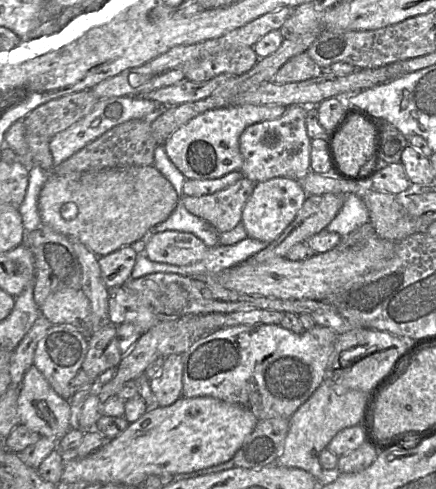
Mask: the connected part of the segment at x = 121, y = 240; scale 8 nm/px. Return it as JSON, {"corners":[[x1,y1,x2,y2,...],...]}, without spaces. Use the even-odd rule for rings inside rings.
{"corners":[[154,166,119,167,68,175,58,175,50,171,38,199,41,224,69,238,77,239,98,257,146,239,156,225,168,218,176,204,175,189]]}

